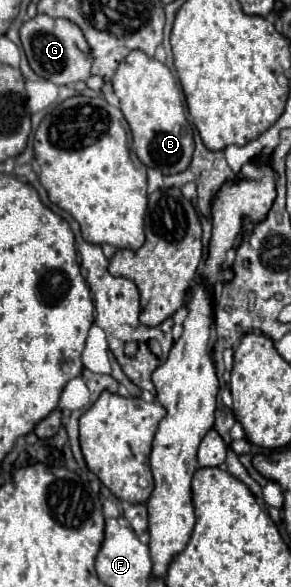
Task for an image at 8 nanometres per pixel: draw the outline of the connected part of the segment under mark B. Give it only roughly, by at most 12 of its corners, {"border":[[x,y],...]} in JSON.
{"border":[[142,51],[112,85],[146,167],[182,173],[194,153],[180,87]]}

